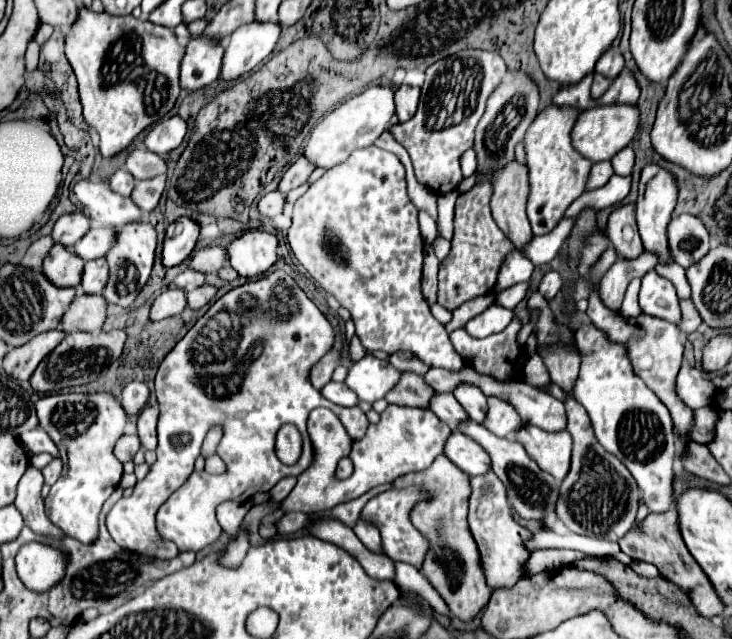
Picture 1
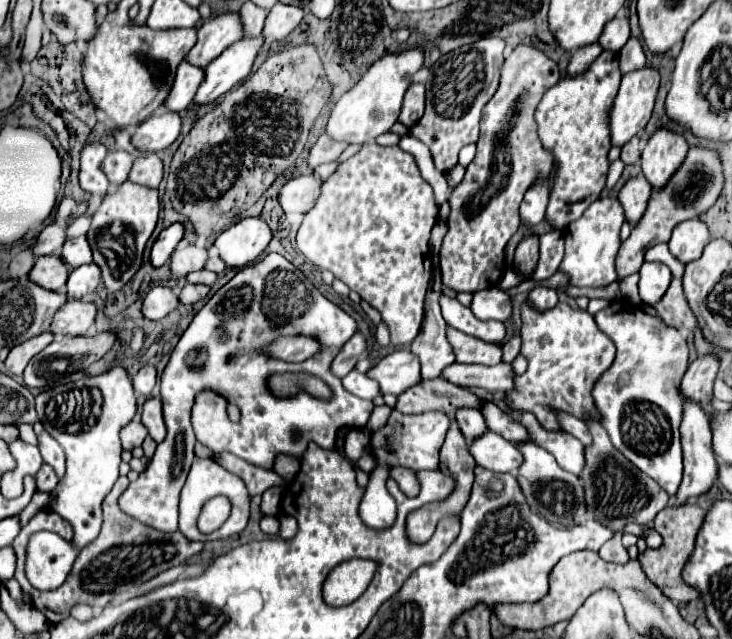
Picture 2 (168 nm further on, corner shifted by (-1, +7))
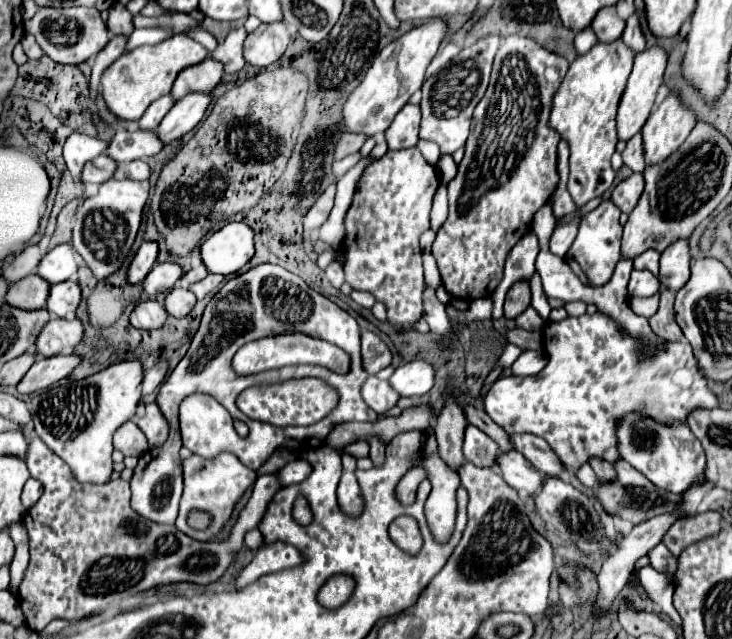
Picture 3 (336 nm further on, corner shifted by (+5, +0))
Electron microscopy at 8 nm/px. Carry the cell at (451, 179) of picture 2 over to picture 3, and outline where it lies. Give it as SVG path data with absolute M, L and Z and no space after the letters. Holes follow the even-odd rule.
M451 156L447 158L439 158L439 164L437 164L437 172L439 172L439 178L443 184L449 184L455 176L457 176L457 164L453 162Z

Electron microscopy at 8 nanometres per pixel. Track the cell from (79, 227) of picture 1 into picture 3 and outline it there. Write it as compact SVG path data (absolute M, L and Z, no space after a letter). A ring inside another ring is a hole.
M39 244L27 246L19 256L15 256L15 258L13 258L13 262L11 262L11 264L7 264L7 266L3 268L3 276L13 284L13 282L21 280L23 276L33 274L33 272L37 270L37 266L39 266L41 258L43 258L43 252L41 252Z

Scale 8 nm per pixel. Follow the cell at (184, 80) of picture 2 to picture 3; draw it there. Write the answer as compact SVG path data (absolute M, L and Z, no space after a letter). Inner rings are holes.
M171 92L165 94L165 96L161 96L161 98L157 98L147 108L147 112L143 114L143 118L139 120L139 128L143 128L143 130L155 130L161 124L161 120L165 118L165 114L171 110L173 104L175 104L175 98L173 98Z

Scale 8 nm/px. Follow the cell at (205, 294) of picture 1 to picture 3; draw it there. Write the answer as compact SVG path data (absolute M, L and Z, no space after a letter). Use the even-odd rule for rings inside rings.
M173 288L165 296L165 310L175 318L187 316L193 310L193 306L195 306L195 294L185 288Z

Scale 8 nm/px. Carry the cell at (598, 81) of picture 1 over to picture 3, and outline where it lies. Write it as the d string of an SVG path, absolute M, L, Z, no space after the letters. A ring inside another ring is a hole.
M597 42L587 54L575 58L553 96L549 126L569 144L569 192L577 208L603 196L603 192L613 184L615 172L611 170L611 154L617 144L615 114L633 58L635 54L631 54L623 42Z

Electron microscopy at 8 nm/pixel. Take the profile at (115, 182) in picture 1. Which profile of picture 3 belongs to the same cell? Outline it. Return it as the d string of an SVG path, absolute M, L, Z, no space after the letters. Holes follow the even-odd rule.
M101 154L99 158L91 160L85 168L83 168L83 182L93 182L93 184L103 184L109 178L113 178L117 170L117 162L113 158L109 158L107 154Z

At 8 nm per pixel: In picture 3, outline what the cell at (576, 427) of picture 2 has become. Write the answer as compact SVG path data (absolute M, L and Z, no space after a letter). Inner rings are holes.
M595 456L589 458L589 466L595 470L599 482L607 482L607 478L615 478L615 470L613 470L613 466L611 466L609 462L601 460L601 458L595 458Z

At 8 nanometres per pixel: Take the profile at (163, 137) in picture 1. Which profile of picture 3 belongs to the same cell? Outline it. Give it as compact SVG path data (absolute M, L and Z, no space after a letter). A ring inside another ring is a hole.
M119 130L109 144L109 156L117 162L131 162L145 156L155 156L161 148L163 142L153 130Z

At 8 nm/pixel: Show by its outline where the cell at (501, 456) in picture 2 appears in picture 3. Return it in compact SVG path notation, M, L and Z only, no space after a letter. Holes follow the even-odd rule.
M509 450L509 452L501 452L495 460L495 470L503 476L503 480L519 490L519 492L529 492L529 496L539 490L543 478L541 474L535 470L535 466L531 466L531 462L527 462L519 452Z

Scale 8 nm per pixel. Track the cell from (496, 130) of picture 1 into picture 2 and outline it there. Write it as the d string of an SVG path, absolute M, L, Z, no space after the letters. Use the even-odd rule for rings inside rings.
M517 45L511 55L505 59L501 69L501 83L491 97L491 101L483 107L481 117L481 135L477 141L477 155L467 165L467 173L463 181L451 189L449 205L451 213L447 219L449 231L441 245L441 277L443 283L455 289L457 293L467 291L475 293L481 289L495 287L505 269L505 247L509 239L519 229L519 205L527 189L531 189L539 179L547 179L553 167L553 153L541 147L541 139L537 135L535 109L543 97L543 93L553 87L561 79L557 63L553 63L545 53L537 51L529 45Z

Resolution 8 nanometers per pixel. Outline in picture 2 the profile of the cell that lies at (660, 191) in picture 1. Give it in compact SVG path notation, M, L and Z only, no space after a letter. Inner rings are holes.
M659 127L647 141L641 153L643 175L653 187L663 187L679 169L687 155L687 141L683 133Z

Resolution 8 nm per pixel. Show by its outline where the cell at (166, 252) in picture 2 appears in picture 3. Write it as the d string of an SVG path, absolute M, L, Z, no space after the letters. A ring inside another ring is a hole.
M143 242L141 244L141 248L135 254L135 258L131 262L131 268L129 268L129 282L131 284L143 282L143 278L151 272L151 266L155 264L157 254L159 254L157 242Z

